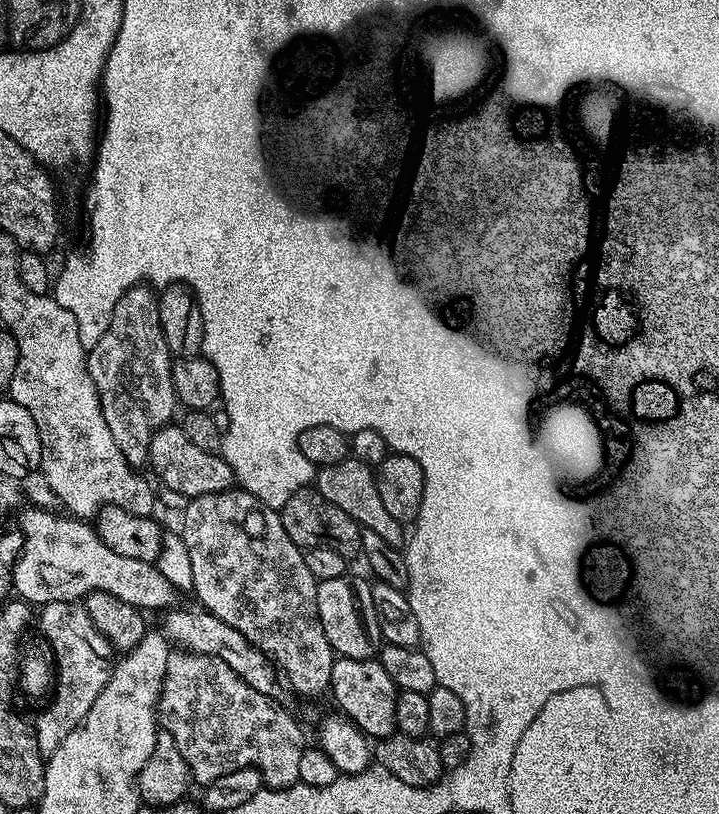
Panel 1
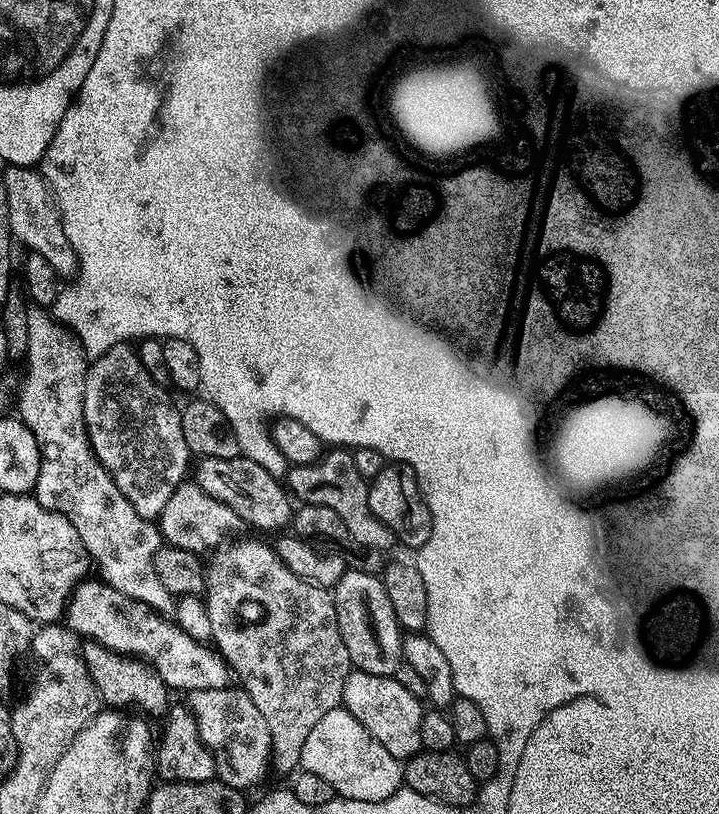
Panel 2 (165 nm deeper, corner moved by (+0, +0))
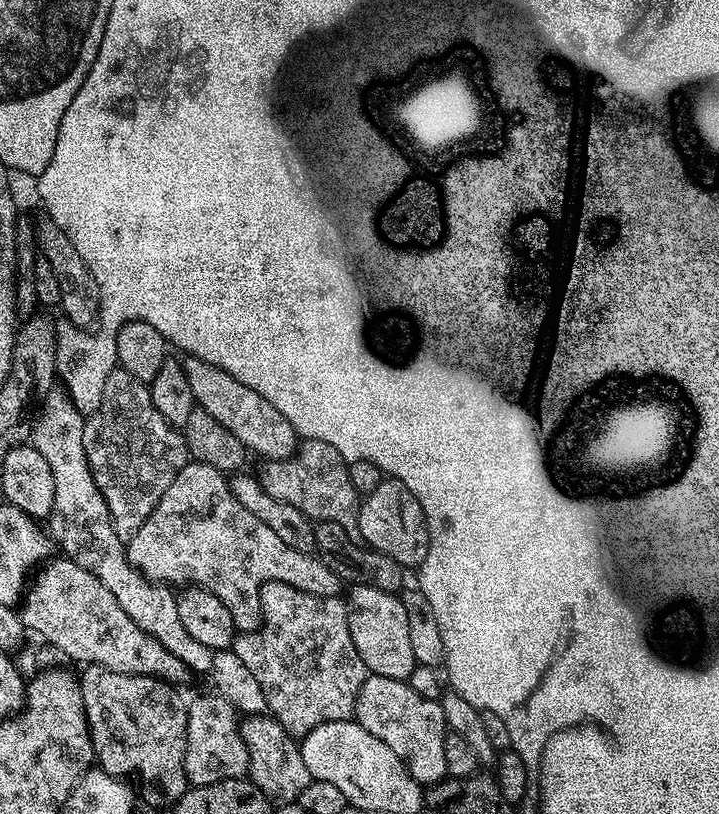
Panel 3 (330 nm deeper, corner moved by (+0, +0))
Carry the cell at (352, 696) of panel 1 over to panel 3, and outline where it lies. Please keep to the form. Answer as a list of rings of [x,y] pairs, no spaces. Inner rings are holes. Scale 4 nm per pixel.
[[[369,675],[357,690],[354,719],[398,757],[417,784],[431,786],[448,776],[444,758],[446,727],[441,705],[435,699],[420,696],[405,681]]]

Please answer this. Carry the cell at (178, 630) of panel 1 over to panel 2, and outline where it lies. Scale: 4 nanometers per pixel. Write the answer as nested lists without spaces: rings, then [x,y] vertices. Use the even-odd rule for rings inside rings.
[[[85,579],[77,584],[72,598],[68,601],[66,609],[66,624],[77,636],[84,640],[97,640],[100,644],[111,649],[112,652],[119,652],[129,656],[137,657],[152,668],[162,677],[169,689],[176,690],[176,687],[183,690],[210,690],[217,687],[218,682],[224,682],[230,676],[230,669],[224,662],[224,657],[220,655],[215,647],[207,643],[195,640],[186,630],[179,628],[167,615],[155,612],[146,602],[138,602],[126,594],[111,588],[109,584],[101,582],[99,579]]]

